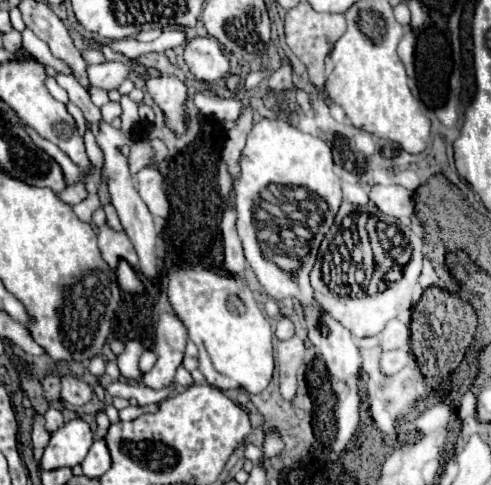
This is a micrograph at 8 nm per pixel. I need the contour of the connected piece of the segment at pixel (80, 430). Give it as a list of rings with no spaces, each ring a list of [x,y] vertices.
[[[76,416],[74,420],[60,426],[52,432],[48,446],[44,448],[42,468],[62,468],[62,466],[76,466],[88,454],[88,448],[94,442],[94,432],[90,424]]]

